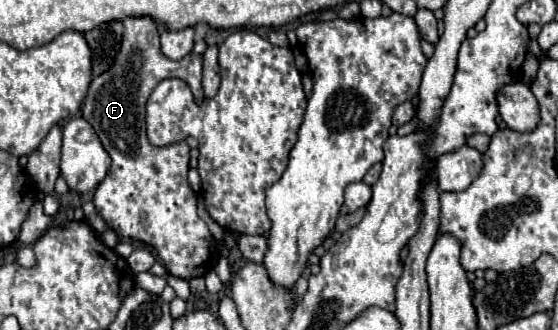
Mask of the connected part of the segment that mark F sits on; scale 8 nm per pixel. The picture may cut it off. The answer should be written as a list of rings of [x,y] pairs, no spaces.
[[[127,17],[123,27],[123,43],[113,67],[91,81],[81,109],[83,119],[95,129],[113,161],[107,177],[93,195],[93,203],[119,237],[149,243],[171,275],[181,279],[203,277],[213,271],[219,253],[217,241],[197,215],[197,199],[187,183],[189,145],[175,143],[169,147],[153,147],[145,135],[145,103],[159,81],[169,77],[183,79],[195,99],[201,101],[203,59],[193,53],[181,61],[167,59],[159,47],[159,27],[149,17]]]

